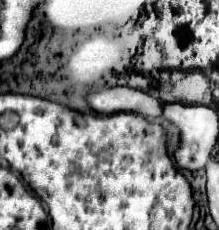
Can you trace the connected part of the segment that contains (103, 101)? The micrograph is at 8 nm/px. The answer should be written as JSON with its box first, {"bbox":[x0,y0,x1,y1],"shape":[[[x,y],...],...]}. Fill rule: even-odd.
{"bbox":[87,87,165,117],"shape":[[[113,87],[87,95],[89,105],[97,113],[135,113],[143,117],[161,117],[165,101],[153,99],[147,93],[131,87]]]}

